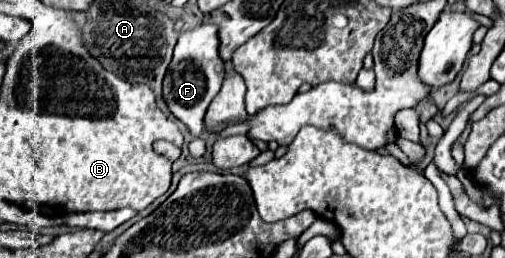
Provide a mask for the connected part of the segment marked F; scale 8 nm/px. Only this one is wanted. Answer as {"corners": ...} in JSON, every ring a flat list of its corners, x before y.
{"corners":[[202,23,190,31,182,31,174,49,172,63,164,77,162,97,170,113,176,119,180,119,194,137,200,137,204,133,204,115,208,111,208,105,220,91,222,77,224,77,224,61,218,55,216,25]]}

